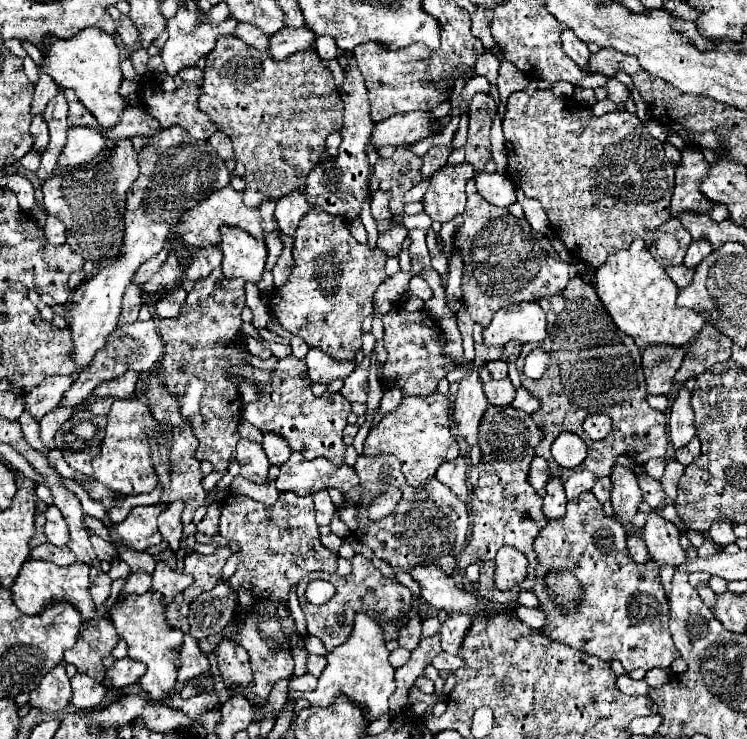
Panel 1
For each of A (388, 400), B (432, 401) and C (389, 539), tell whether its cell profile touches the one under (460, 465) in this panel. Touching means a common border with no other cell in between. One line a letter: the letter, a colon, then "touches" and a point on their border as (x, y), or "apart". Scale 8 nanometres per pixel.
A: apart
B: touches (445, 461)
C: touches (450, 489)

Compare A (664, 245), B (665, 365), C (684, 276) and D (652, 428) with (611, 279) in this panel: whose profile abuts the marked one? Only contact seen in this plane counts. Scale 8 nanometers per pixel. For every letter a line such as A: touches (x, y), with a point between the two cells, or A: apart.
A: touches (655, 259)
B: touches (664, 343)
C: touches (671, 278)
D: touches (612, 319)

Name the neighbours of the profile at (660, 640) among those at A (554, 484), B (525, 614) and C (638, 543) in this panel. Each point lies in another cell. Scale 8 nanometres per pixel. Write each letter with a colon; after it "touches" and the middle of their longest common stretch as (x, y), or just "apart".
A: touches (563, 515)
B: touches (546, 621)
C: touches (630, 555)

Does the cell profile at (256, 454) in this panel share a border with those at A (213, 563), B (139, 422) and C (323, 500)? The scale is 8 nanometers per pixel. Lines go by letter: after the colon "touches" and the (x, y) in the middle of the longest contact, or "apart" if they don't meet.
A: apart
B: apart
C: apart

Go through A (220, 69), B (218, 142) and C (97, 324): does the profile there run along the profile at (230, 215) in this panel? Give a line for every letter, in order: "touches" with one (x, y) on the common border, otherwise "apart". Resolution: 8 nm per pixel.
A: touches (247, 204)
B: apart
C: touches (199, 203)

